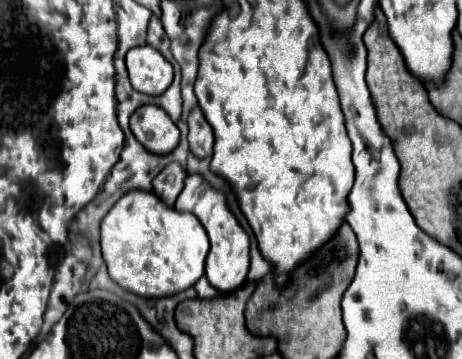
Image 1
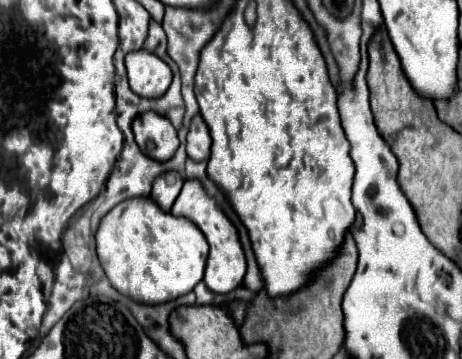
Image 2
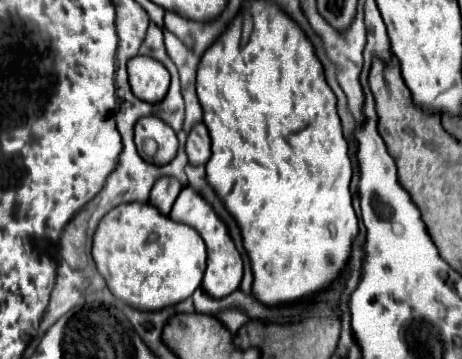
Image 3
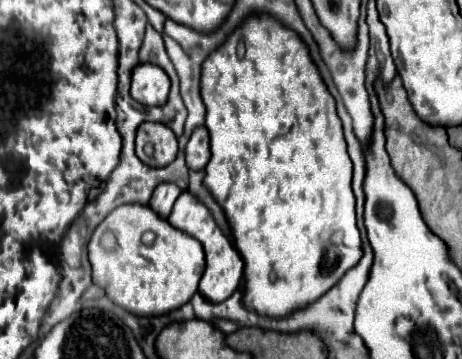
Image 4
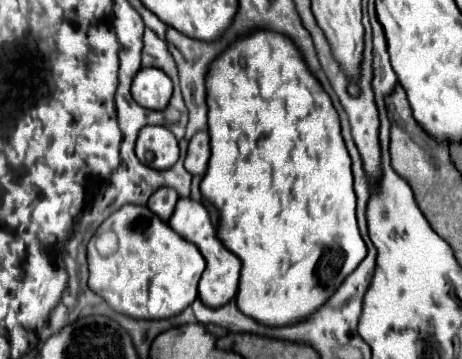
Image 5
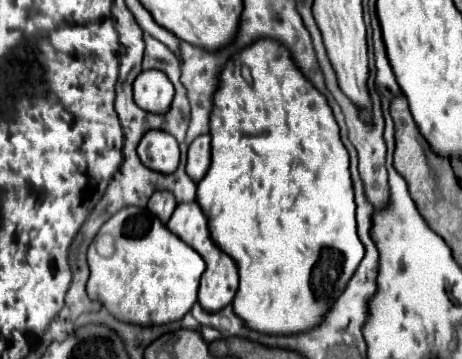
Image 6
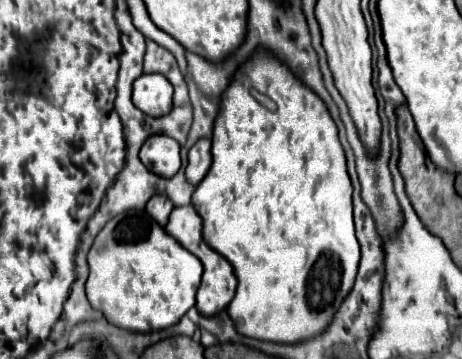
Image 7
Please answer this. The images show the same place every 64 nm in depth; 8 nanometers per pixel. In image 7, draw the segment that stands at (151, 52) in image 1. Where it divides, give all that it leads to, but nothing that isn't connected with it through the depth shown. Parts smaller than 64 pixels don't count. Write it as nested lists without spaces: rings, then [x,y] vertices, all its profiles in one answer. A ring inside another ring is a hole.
[[[142,74],[134,82],[134,104],[148,116],[164,116],[172,110],[174,88],[162,74]]]

